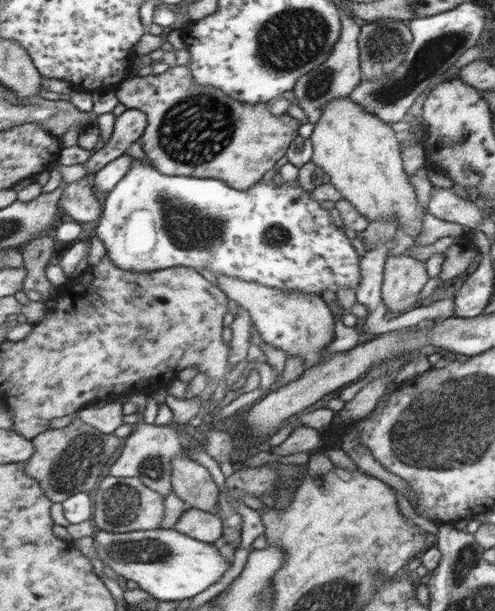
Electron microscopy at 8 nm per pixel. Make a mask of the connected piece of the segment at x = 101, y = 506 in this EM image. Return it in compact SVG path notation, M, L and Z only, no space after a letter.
M107 475L99 485L94 503L94 521L100 530L119 534L134 530L160 528L163 520L163 496L147 488L139 479Z

